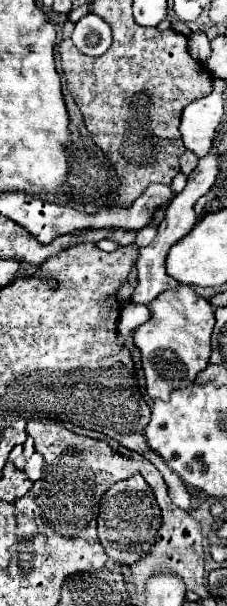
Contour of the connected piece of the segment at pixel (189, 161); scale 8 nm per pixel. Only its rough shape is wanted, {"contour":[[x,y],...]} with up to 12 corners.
{"contour":[[183,153],[179,159],[181,173],[189,175],[195,165],[197,157],[193,153]]}

